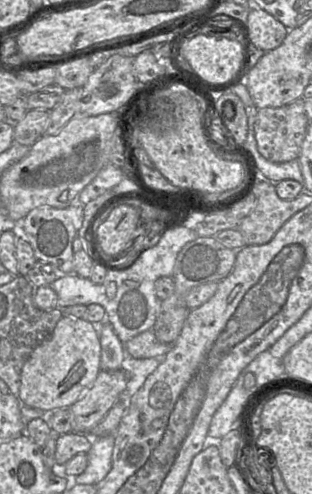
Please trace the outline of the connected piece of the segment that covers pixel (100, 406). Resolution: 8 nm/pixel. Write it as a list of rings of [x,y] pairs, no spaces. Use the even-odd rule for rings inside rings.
[[[123,369],[100,370],[91,386],[69,408],[72,431],[87,434],[114,403],[126,397],[128,375]]]

